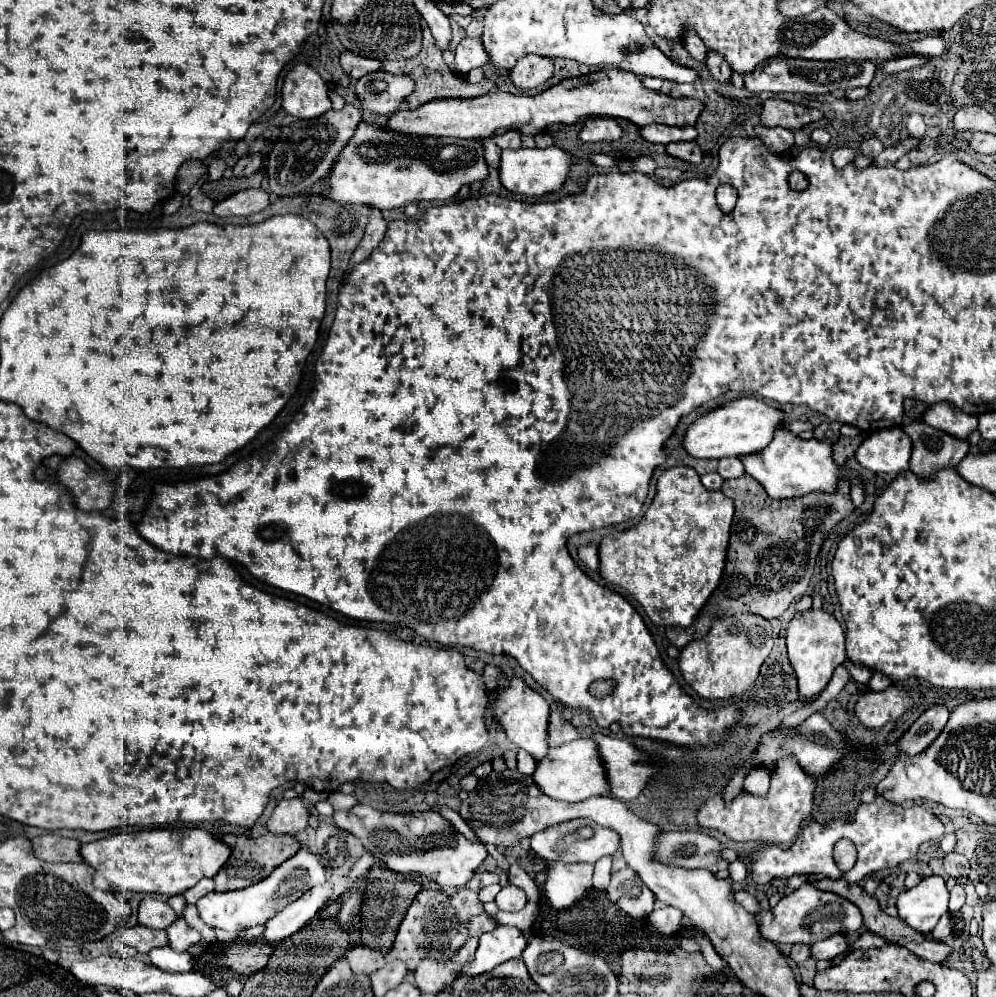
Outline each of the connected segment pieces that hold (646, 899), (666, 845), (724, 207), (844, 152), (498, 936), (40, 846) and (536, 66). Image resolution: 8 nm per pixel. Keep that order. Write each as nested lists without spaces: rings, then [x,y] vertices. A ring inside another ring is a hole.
[[[628,866],[612,874],[608,896],[622,912],[626,912],[632,918],[646,918],[656,902],[652,890],[648,890],[642,878]]]
[[[662,832],[656,838],[656,860],[676,868],[706,868],[718,872],[728,868],[728,862],[718,858],[720,844],[716,838],[702,832]]]
[[[729,184],[719,186],[716,191],[717,204],[724,213],[730,213],[734,209],[737,198],[736,189]]]
[[[841,147],[833,151],[832,161],[836,168],[842,169],[847,164],[851,163],[856,155],[858,150],[852,149],[849,147]]]
[[[496,926],[496,930],[480,936],[480,946],[474,954],[474,960],[468,966],[462,966],[460,976],[474,978],[478,974],[490,972],[502,962],[520,958],[524,948],[526,948],[526,938],[518,928]]]
[[[56,834],[38,836],[32,840],[36,858],[44,862],[82,862],[80,842],[74,838],[62,838]]]
[[[528,54],[520,58],[520,62],[510,70],[510,80],[514,86],[522,90],[532,90],[554,76],[552,58]]]

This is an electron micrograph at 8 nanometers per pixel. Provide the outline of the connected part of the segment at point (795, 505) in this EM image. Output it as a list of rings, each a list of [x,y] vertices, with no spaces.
[[[744,474],[736,480],[724,480],[722,494],[732,498],[736,506],[724,574],[690,628],[670,626],[666,630],[670,644],[676,648],[704,638],[712,620],[720,616],[738,612],[758,614],[766,620],[782,616],[790,604],[806,594],[824,536],[854,510],[850,486],[844,478],[838,480],[834,492],[812,492],[800,498],[774,500],[764,494],[764,488],[754,478]]]

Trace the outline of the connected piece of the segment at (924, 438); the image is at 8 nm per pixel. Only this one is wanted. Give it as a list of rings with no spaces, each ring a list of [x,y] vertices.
[[[912,422],[902,426],[902,430],[912,440],[910,470],[926,478],[928,474],[944,468],[958,466],[958,462],[968,454],[970,442],[952,438],[950,434],[936,430],[924,422]]]

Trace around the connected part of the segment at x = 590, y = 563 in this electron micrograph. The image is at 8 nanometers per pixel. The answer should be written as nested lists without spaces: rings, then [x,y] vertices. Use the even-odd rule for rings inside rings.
[[[588,544],[588,546],[580,546],[578,548],[578,556],[580,560],[590,568],[590,570],[598,570],[598,546]]]

